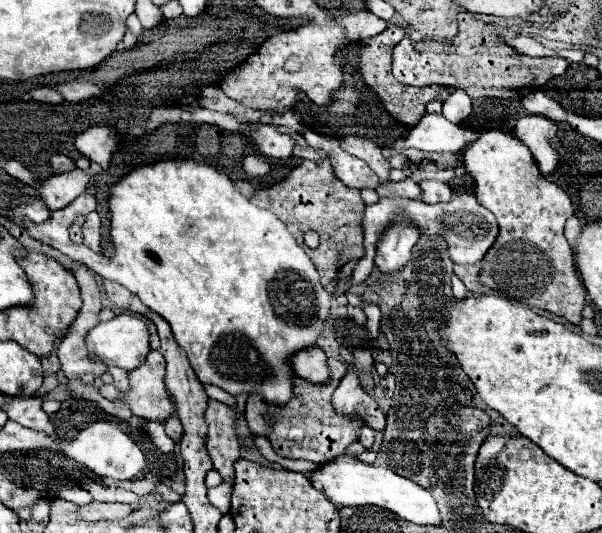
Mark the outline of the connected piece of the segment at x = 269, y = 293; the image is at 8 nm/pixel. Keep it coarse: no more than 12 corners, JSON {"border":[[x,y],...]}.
{"border":[[175,158],[111,188],[113,258],[201,384],[291,400],[331,296],[275,214]]}

